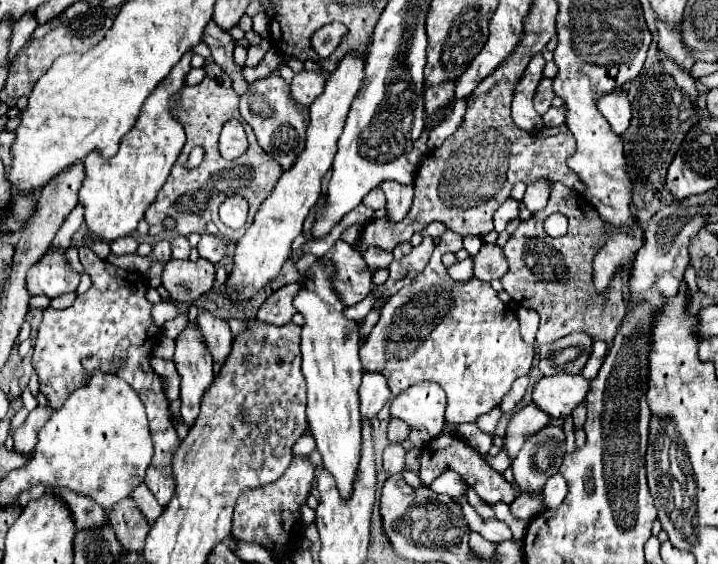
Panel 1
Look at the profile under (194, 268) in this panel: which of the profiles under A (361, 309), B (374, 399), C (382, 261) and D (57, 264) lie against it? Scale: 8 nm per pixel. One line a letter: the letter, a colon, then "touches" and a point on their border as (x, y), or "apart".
A: apart
B: apart
C: apart
D: apart

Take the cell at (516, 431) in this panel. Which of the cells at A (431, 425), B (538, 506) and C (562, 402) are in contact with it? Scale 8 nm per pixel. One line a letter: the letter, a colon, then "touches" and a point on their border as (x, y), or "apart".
A: apart
B: apart
C: touches (541, 410)

